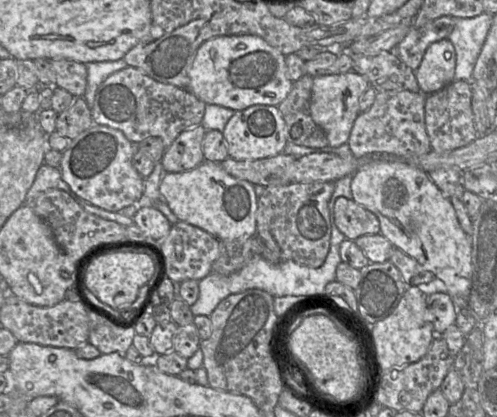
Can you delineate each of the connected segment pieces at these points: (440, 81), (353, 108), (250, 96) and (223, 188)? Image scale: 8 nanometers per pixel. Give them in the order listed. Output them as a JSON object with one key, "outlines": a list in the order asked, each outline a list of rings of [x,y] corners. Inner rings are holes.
{"outlines":[[[[448,39],[430,44],[414,71],[420,91],[425,95],[433,94],[456,81],[455,67],[456,52]]],[[[354,71],[313,77],[310,114],[325,132],[330,147],[339,147],[348,142],[354,121],[360,113],[360,97],[369,86],[366,78]]],[[[227,35],[203,42],[189,69],[187,90],[206,104],[234,111],[252,105],[278,106],[292,88],[285,55],[256,35]]],[[[204,160],[188,171],[166,172],[161,179],[159,191],[179,221],[196,226],[218,240],[256,236],[258,201],[254,185],[231,176],[220,163]]]]}

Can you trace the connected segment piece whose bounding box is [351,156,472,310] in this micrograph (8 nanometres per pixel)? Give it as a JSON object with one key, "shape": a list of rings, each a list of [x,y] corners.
{"shape":[[[371,156],[363,161],[353,174],[351,182],[353,200],[375,214],[382,234],[397,249],[415,259],[444,282],[447,293],[459,307],[467,307],[472,282],[471,239],[461,228],[450,199],[445,198],[430,179],[428,173],[408,164],[405,160],[389,156]]]}

